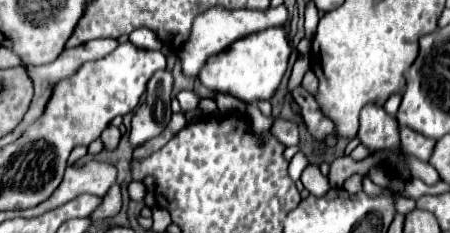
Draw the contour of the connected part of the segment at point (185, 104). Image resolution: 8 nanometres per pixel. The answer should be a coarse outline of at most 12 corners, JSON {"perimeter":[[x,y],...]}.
{"perimeter":[[183,90],[177,100],[183,110],[197,110],[199,96]]}

